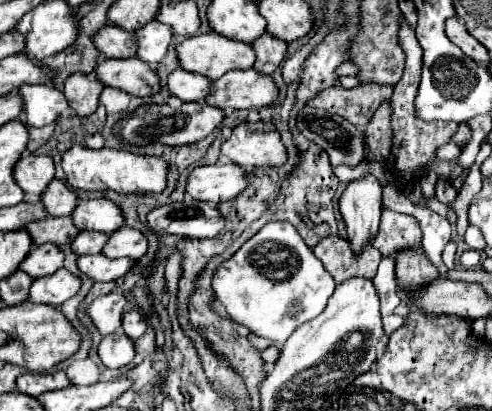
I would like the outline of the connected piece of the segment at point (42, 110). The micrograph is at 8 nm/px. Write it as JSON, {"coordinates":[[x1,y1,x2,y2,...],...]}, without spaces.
{"coordinates":[[24,85,18,89,18,93,24,97,26,123,30,127,56,123,62,111,68,107,64,93,54,89,54,85]]}

